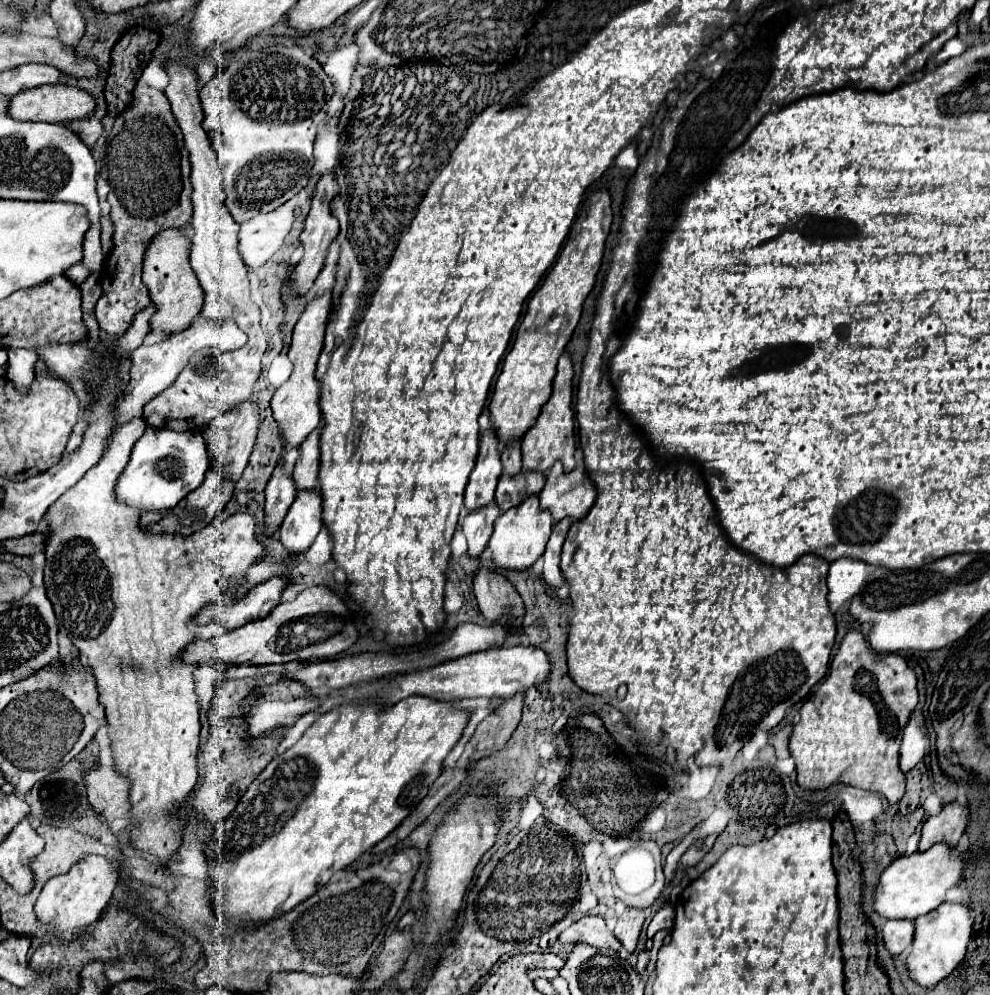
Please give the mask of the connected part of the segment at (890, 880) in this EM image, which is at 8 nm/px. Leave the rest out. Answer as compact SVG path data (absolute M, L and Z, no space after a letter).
M937 844L923 854L901 856L893 860L879 876L873 910L887 920L915 920L945 900L945 892L957 886L965 868L967 854L959 856L957 850L949 850L945 844Z

